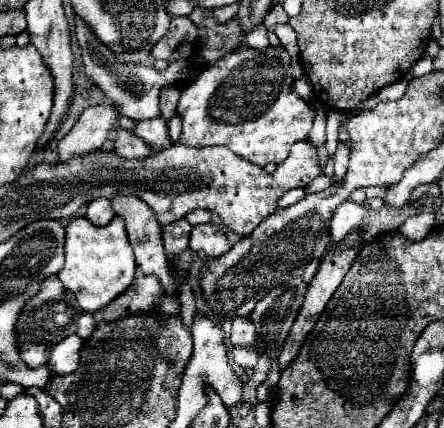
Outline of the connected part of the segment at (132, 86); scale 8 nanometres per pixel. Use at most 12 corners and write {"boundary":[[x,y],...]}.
{"boundary":[[74,18],[86,78],[122,116],[160,116],[166,84],[199,73],[188,60],[164,72],[120,64],[96,34]]}

